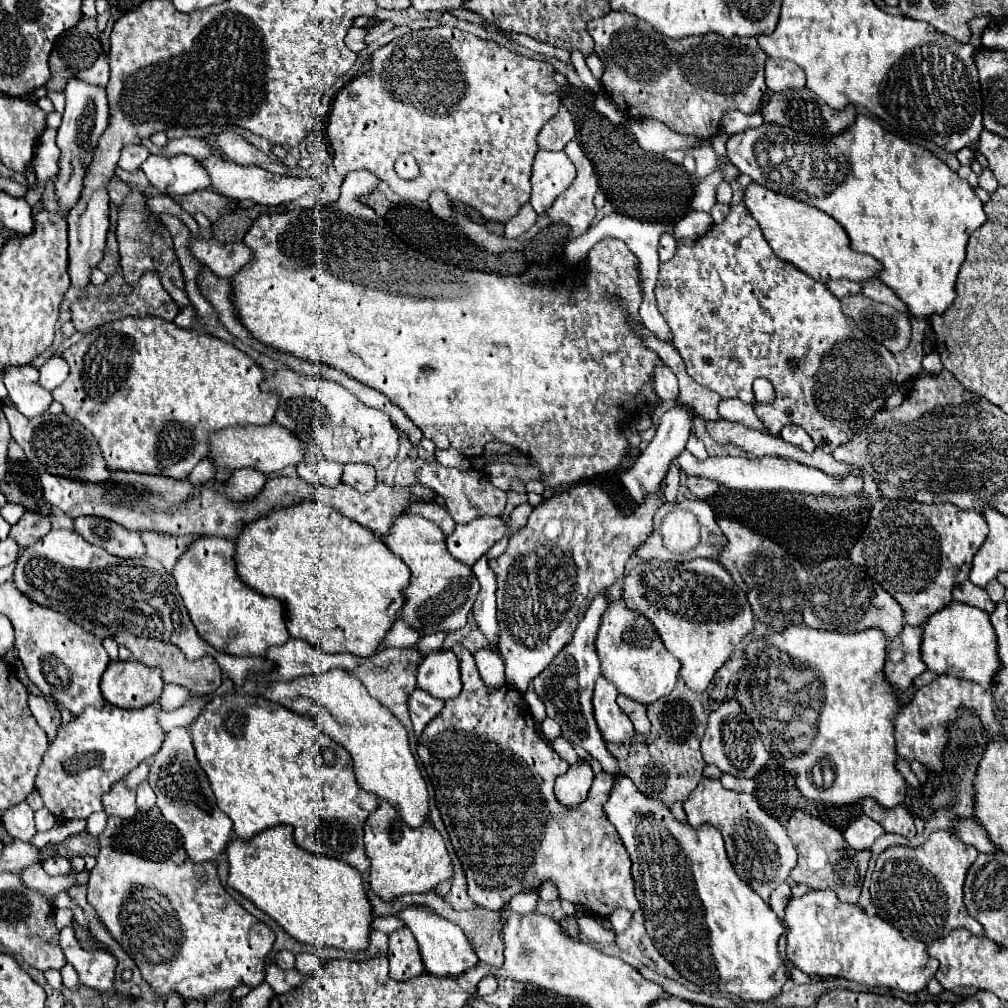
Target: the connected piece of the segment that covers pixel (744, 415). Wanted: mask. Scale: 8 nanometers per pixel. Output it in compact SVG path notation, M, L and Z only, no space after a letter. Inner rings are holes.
M738 398L720 400L718 412L720 412L720 416L724 416L726 420L742 422L742 424L748 424L748 428L756 428L756 430L760 430L760 432L768 432L768 430L764 428L764 424L760 424L760 420L756 418L752 406L744 404L744 402L738 400Z

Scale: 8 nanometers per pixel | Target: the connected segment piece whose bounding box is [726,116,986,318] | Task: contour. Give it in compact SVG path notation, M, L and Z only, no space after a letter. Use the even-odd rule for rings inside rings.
M858 116L840 136L820 140L778 124L762 124L732 134L726 148L730 162L754 182L806 202L840 222L850 236L850 248L866 252L882 264L878 280L894 290L894 294L908 306L910 316L930 318L932 314L944 314L952 306L956 298L956 276L966 256L968 238L986 222L986 214L972 186L932 152L886 132L868 116Z

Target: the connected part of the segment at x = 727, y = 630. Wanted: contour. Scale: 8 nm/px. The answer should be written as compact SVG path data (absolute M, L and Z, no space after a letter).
M694 558L694 560L686 560L686 562L644 560L630 570L628 580L624 578L620 598L624 600L624 604L630 610L644 614L652 622L652 626L660 634L660 640L664 642L666 650L680 660L680 664L682 664L680 678L694 692L706 690L706 686L710 684L716 670L732 654L734 646L754 628L752 610L746 600L746 594L736 586L732 576L718 562L706 560L706 558Z

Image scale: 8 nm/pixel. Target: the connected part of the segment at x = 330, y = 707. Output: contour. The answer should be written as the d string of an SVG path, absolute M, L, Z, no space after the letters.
M328 670L322 676L302 676L290 682L256 686L254 694L290 708L296 714L314 718L332 740L348 748L352 754L360 788L388 800L410 828L420 828L428 822L428 790L410 752L408 732L384 706L376 704L376 700L368 696L364 684L360 684L360 680L350 672Z

